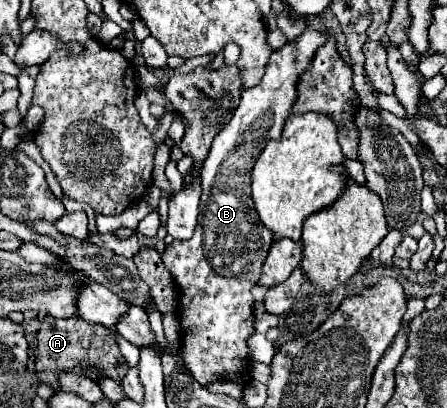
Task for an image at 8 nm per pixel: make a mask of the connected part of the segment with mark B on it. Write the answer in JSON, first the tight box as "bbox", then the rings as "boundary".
{"bbox":[163,22,327,386],"boundary":[[[309,22],[299,38],[287,42],[283,48],[275,50],[269,58],[265,76],[261,84],[245,90],[241,94],[241,102],[235,108],[231,120],[223,126],[223,130],[215,136],[211,152],[201,168],[201,206],[199,206],[199,222],[195,236],[187,242],[173,242],[165,248],[163,264],[171,272],[173,282],[181,290],[177,304],[177,318],[183,330],[181,356],[185,358],[193,378],[201,384],[211,384],[217,380],[229,380],[239,386],[249,382],[249,348],[247,338],[255,332],[253,328],[253,296],[251,288],[259,280],[259,272],[267,258],[267,250],[271,248],[273,234],[259,222],[255,214],[253,198],[251,198],[251,170],[257,162],[263,146],[269,140],[279,140],[285,120],[291,116],[291,106],[295,104],[295,86],[299,74],[305,74],[311,68],[311,58],[319,46],[327,42],[327,32],[313,28]]]}

